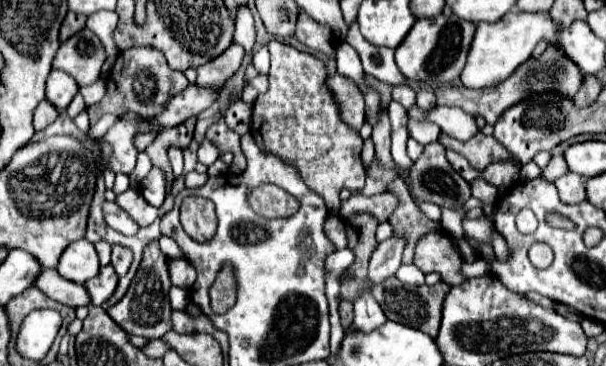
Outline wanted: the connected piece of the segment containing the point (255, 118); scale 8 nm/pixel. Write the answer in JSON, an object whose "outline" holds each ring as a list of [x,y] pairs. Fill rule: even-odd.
{"outline":[[[272,39],[268,43],[270,49],[270,89],[264,95],[258,95],[252,105],[252,137],[260,145],[260,149],[274,153],[290,163],[294,163],[300,169],[300,175],[306,183],[306,187],[326,199],[326,205],[332,215],[338,213],[340,207],[340,189],[350,189],[352,193],[360,191],[364,187],[364,165],[360,161],[362,151],[362,137],[358,131],[348,129],[340,117],[340,107],[336,105],[336,97],[332,97],[332,91],[328,89],[328,69],[326,65],[316,59],[314,55],[302,53],[294,49],[292,45],[280,43]]]}

